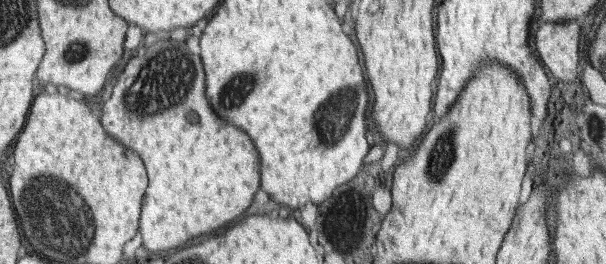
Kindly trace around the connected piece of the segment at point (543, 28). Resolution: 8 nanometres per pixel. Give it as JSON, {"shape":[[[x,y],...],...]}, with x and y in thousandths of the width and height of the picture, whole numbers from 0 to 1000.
{"shape":[[[957,72],[937,83],[894,83],[884,125],[884,193],[913,284],[947,299],[957,254]]]}

